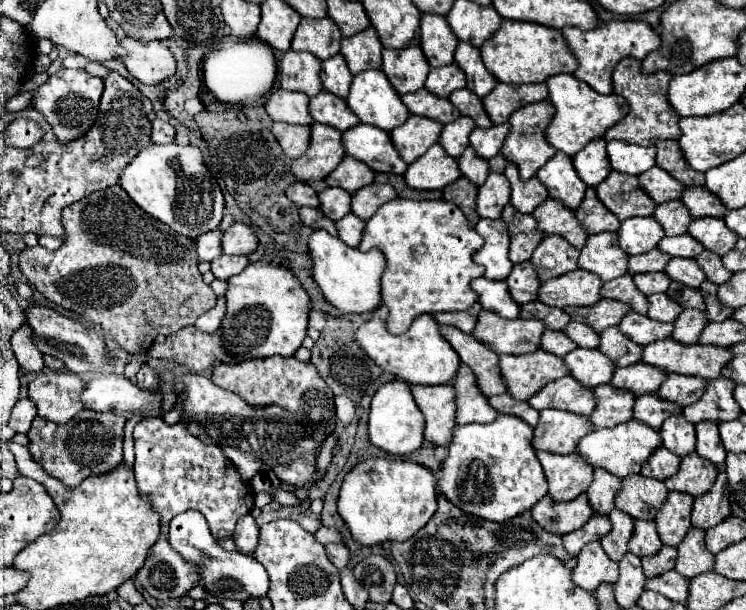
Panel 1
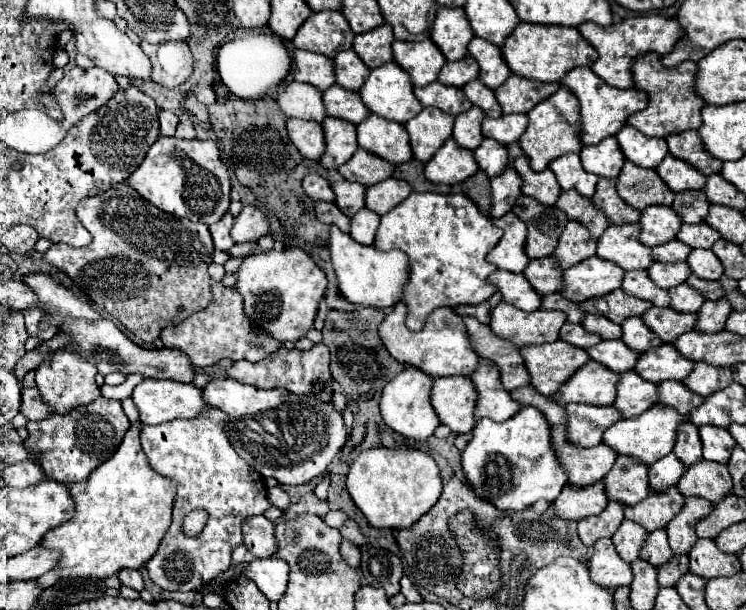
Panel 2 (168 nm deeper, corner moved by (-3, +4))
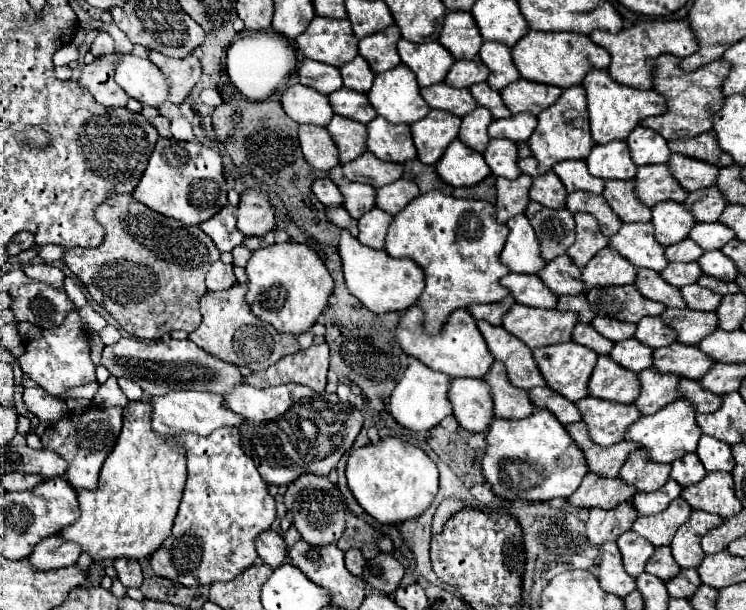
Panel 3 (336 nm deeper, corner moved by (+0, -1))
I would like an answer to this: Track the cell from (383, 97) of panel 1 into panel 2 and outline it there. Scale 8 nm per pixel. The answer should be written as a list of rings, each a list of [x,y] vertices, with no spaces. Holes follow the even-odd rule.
[[[393,61],[371,69],[359,95],[371,113],[395,123],[407,123],[423,109],[413,97],[409,75]]]

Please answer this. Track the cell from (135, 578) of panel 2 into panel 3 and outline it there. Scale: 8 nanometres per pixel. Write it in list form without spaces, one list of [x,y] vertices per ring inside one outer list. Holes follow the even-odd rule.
[[[118,558],[118,560],[114,562],[114,568],[116,568],[116,572],[118,572],[120,582],[122,582],[126,588],[130,588],[130,586],[140,588],[140,584],[142,584],[142,570],[140,570],[140,564],[138,564],[136,560]]]

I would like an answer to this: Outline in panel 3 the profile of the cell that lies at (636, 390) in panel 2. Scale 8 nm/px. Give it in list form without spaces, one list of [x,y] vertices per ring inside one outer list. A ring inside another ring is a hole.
[[[646,368],[638,376],[640,376],[642,392],[640,392],[640,396],[634,404],[638,406],[638,410],[644,416],[654,414],[658,408],[664,408],[666,404],[680,398],[678,382],[680,382],[682,376],[678,376],[678,374],[660,374],[654,368]]]

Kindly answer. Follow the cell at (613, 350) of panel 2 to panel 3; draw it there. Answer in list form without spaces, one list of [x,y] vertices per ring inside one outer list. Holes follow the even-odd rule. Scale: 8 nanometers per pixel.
[[[628,338],[628,340],[616,342],[610,356],[620,366],[626,366],[628,370],[634,370],[634,372],[642,372],[642,370],[652,366],[654,350],[646,344],[642,344],[640,340],[636,340],[636,338]]]

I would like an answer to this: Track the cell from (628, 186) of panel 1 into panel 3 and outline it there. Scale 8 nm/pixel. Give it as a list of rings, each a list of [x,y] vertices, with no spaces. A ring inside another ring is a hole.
[[[652,164],[652,166],[638,166],[638,174],[634,178],[636,194],[646,206],[654,206],[664,200],[684,202],[688,192],[672,178],[668,164]]]

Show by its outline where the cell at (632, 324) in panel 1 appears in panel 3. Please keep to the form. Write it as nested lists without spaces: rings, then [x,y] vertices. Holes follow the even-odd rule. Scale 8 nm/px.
[[[668,308],[660,318],[678,332],[678,342],[682,344],[696,344],[718,328],[716,312]]]

